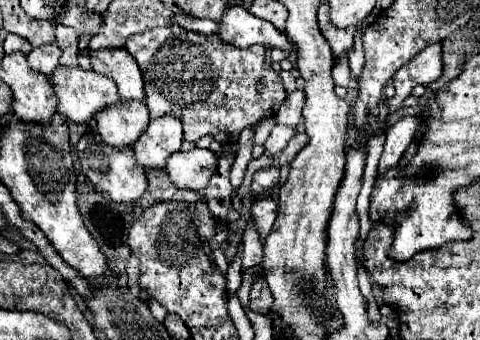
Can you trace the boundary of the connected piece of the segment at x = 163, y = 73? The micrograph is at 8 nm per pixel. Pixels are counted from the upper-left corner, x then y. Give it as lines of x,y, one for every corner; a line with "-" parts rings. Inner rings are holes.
166,26
132,36
126,40
126,50
136,58
142,70
146,92
144,104
150,110
150,118
160,118
164,114
178,116
178,120
184,124
184,140
198,142
202,136
210,134
222,146
232,146
238,142
240,132
246,126
254,126
256,122
264,120
262,108
258,108
258,84
266,84
262,76
270,70
266,66
266,48
254,46
240,50
236,46
224,44
216,34
198,34
180,26

